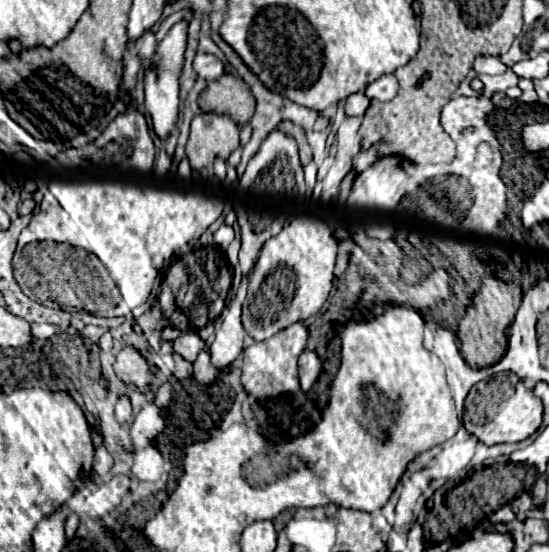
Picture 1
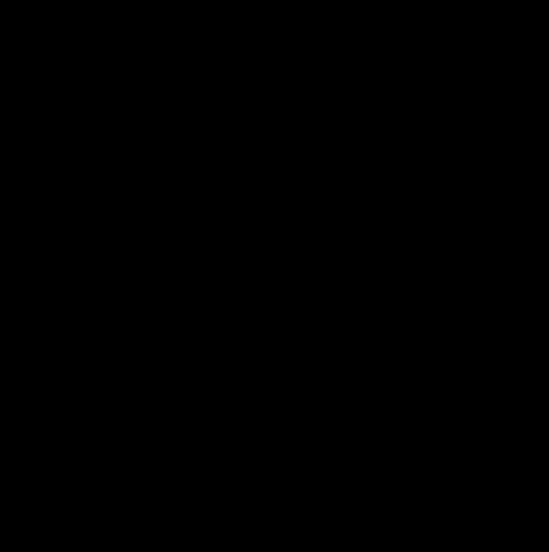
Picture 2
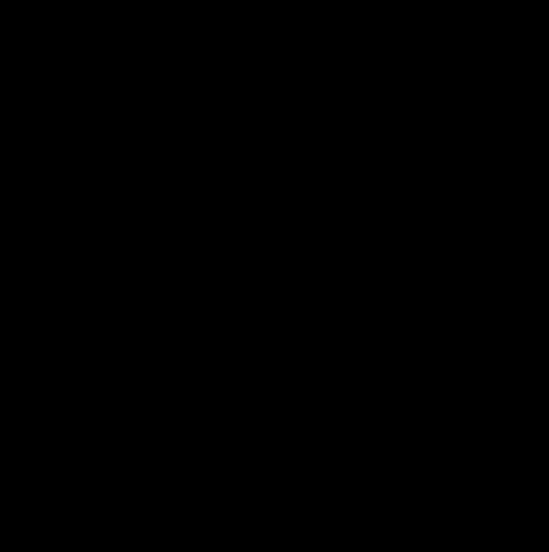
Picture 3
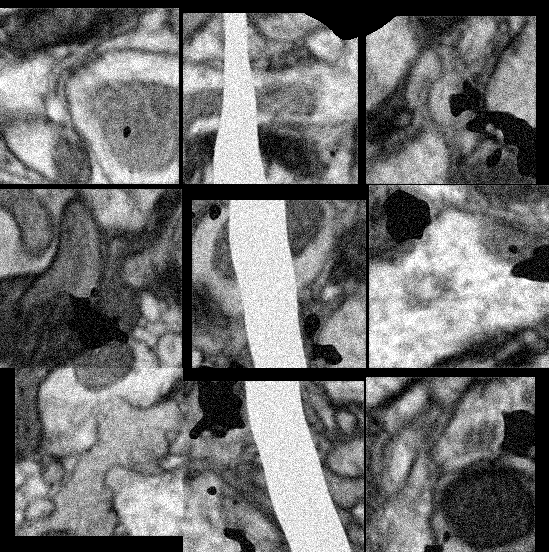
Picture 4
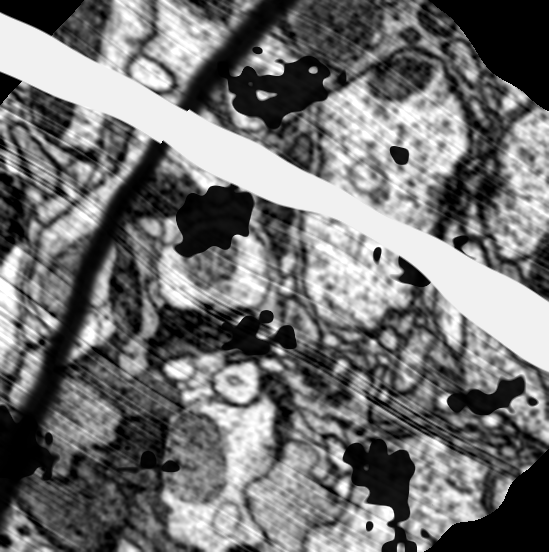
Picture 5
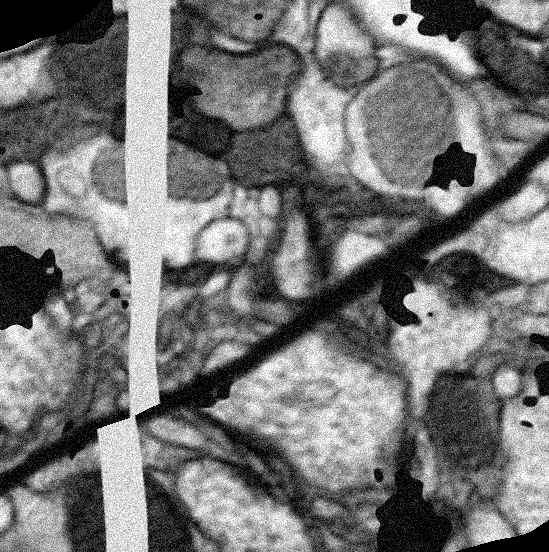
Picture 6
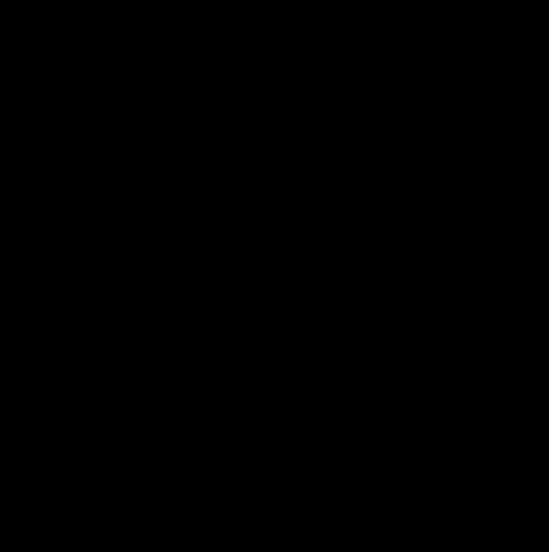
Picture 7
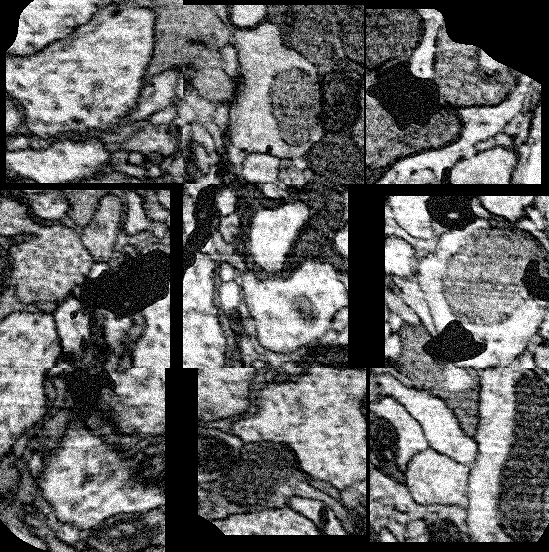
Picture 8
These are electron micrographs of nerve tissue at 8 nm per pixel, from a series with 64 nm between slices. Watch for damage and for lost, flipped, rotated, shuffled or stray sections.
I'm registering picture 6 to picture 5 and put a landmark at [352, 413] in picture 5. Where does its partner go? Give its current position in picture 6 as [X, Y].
[119, 341]

